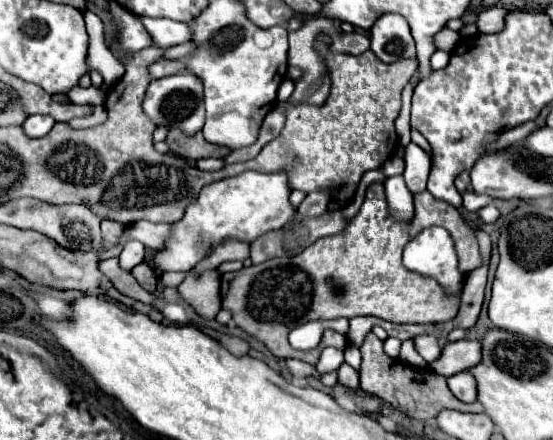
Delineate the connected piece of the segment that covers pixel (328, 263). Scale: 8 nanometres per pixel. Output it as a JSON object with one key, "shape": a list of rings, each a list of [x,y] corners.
{"shape":[[[383,184],[369,186],[361,210],[349,222],[347,230],[343,230],[343,234],[321,238],[293,258],[273,258],[229,274],[227,284],[221,282],[221,308],[229,310],[233,322],[249,336],[263,342],[273,356],[297,358],[309,364],[319,360],[325,346],[343,350],[347,342],[345,336],[325,330],[321,344],[315,350],[293,350],[287,342],[287,334],[305,322],[377,316],[399,324],[435,324],[455,318],[459,296],[447,296],[435,278],[407,270],[401,262],[401,254],[407,242],[411,242],[423,228],[443,226],[447,232],[451,232],[455,242],[459,268],[469,274],[471,270],[483,266],[475,232],[463,222],[455,206],[433,198],[427,194],[427,190],[413,198],[413,220],[411,224],[401,224],[389,216]]]}

